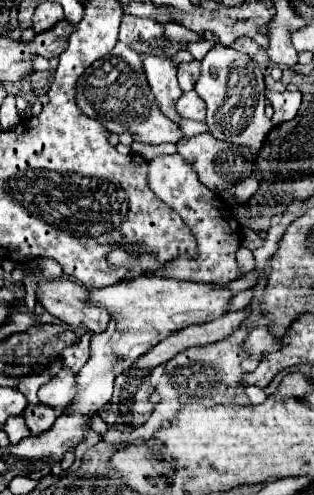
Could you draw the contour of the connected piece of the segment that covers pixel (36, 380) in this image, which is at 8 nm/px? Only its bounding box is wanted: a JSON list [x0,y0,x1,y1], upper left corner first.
[16,371,51,404]

